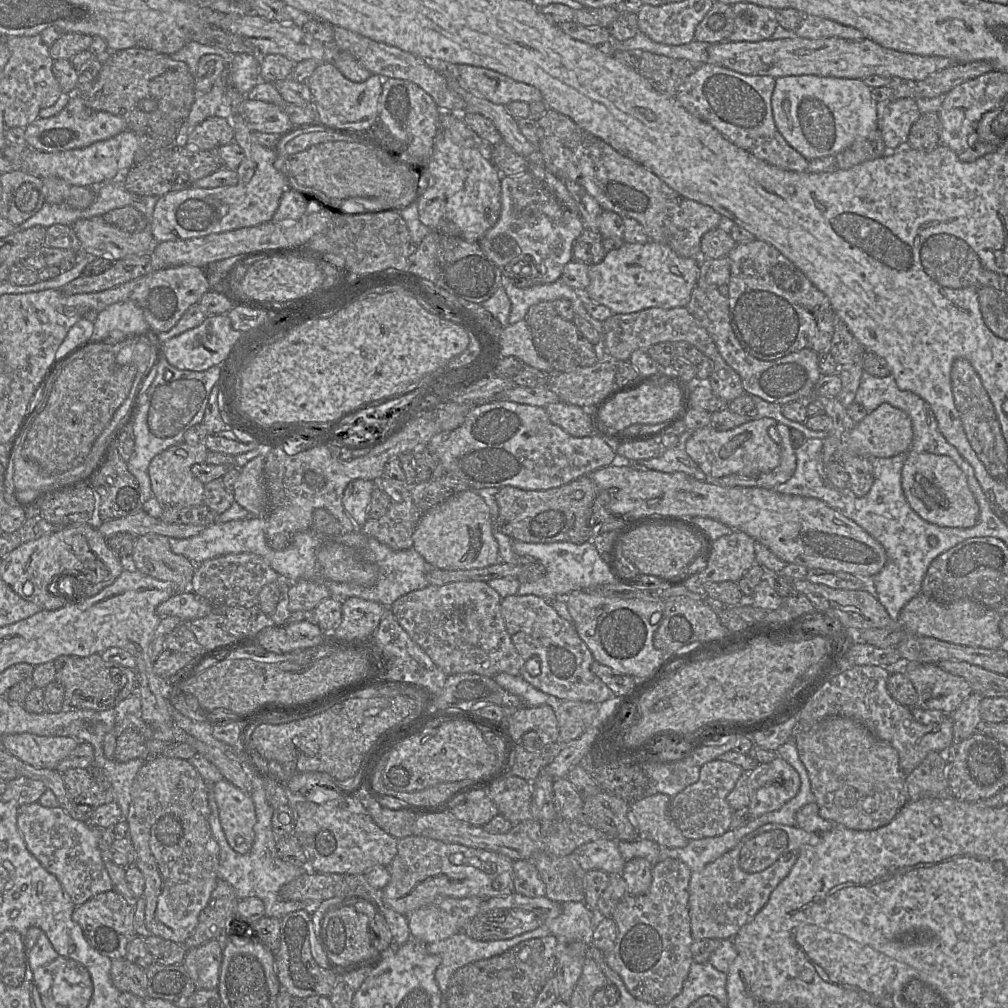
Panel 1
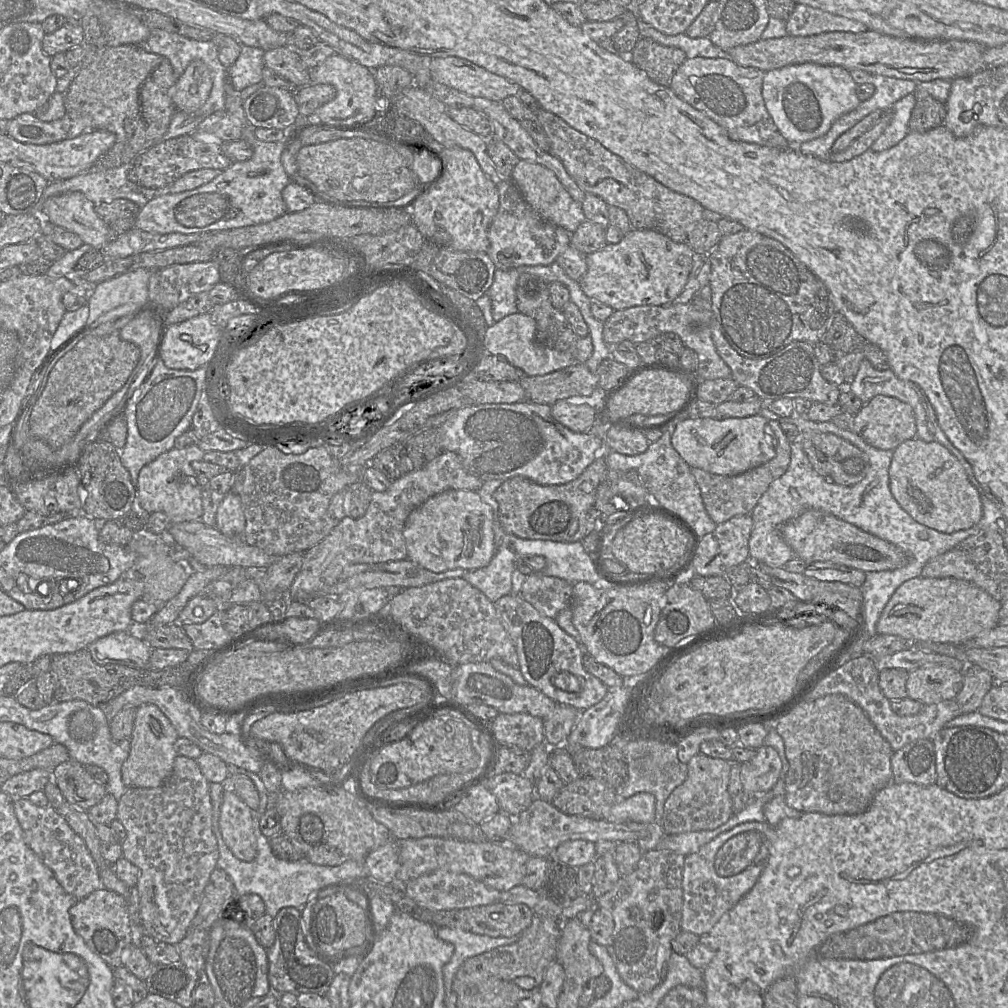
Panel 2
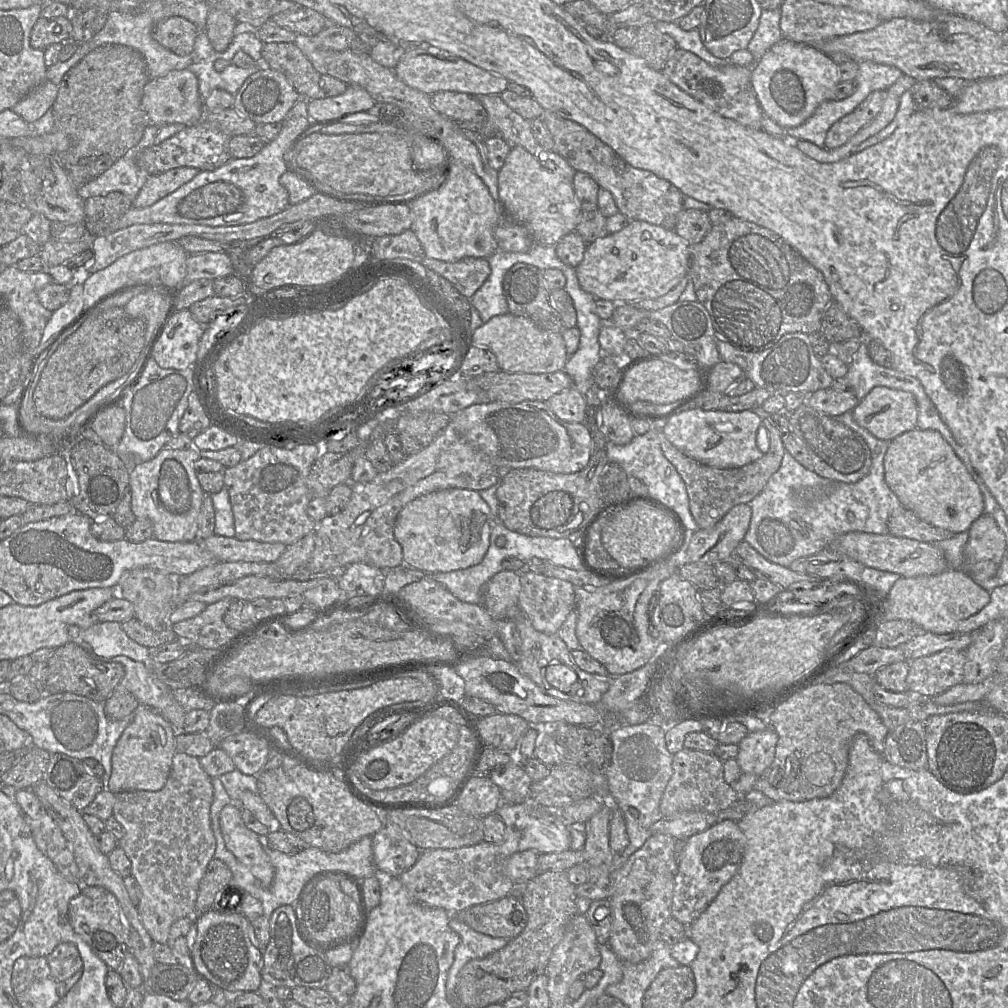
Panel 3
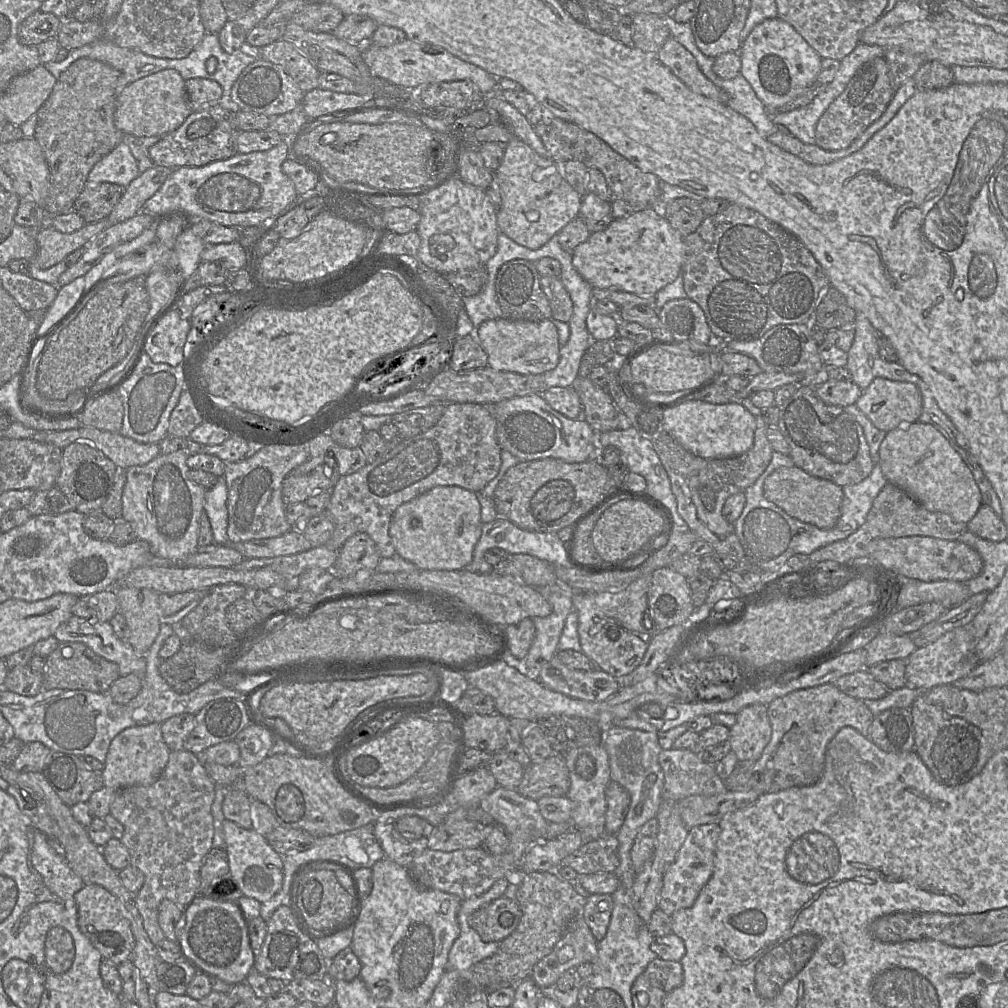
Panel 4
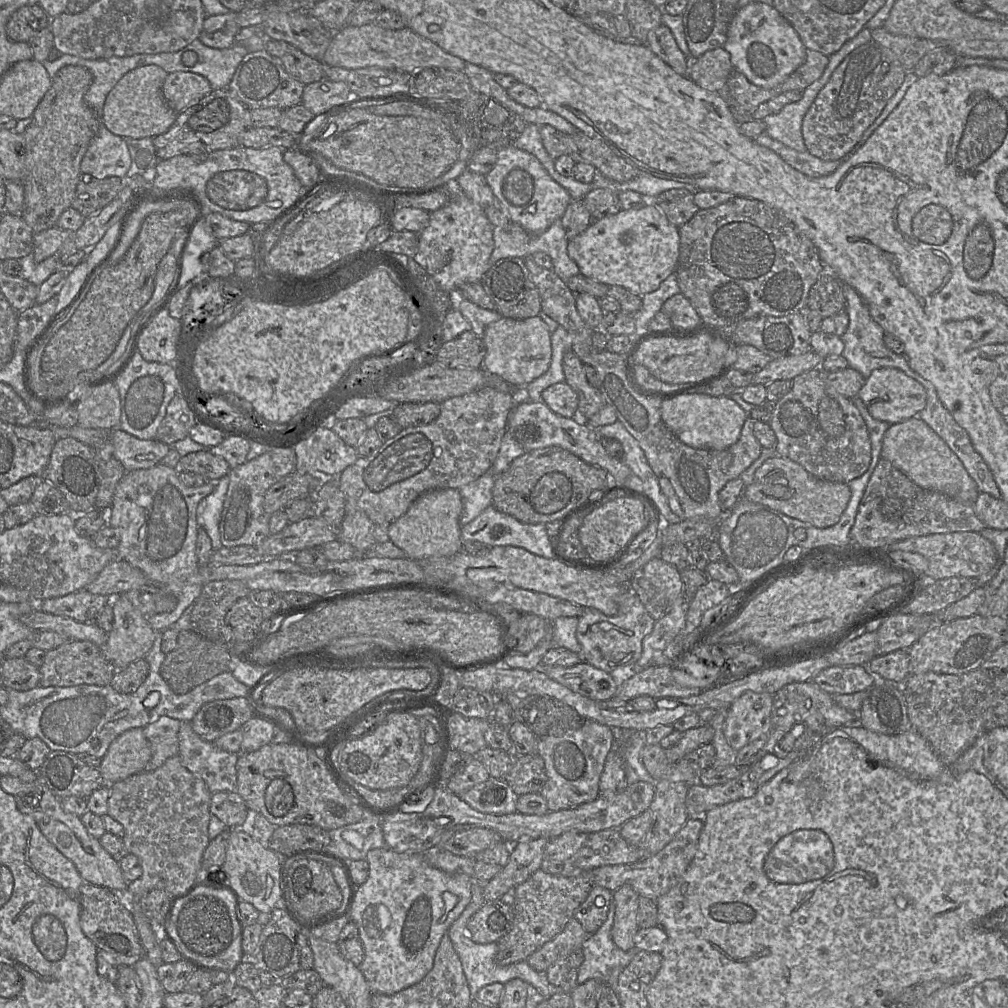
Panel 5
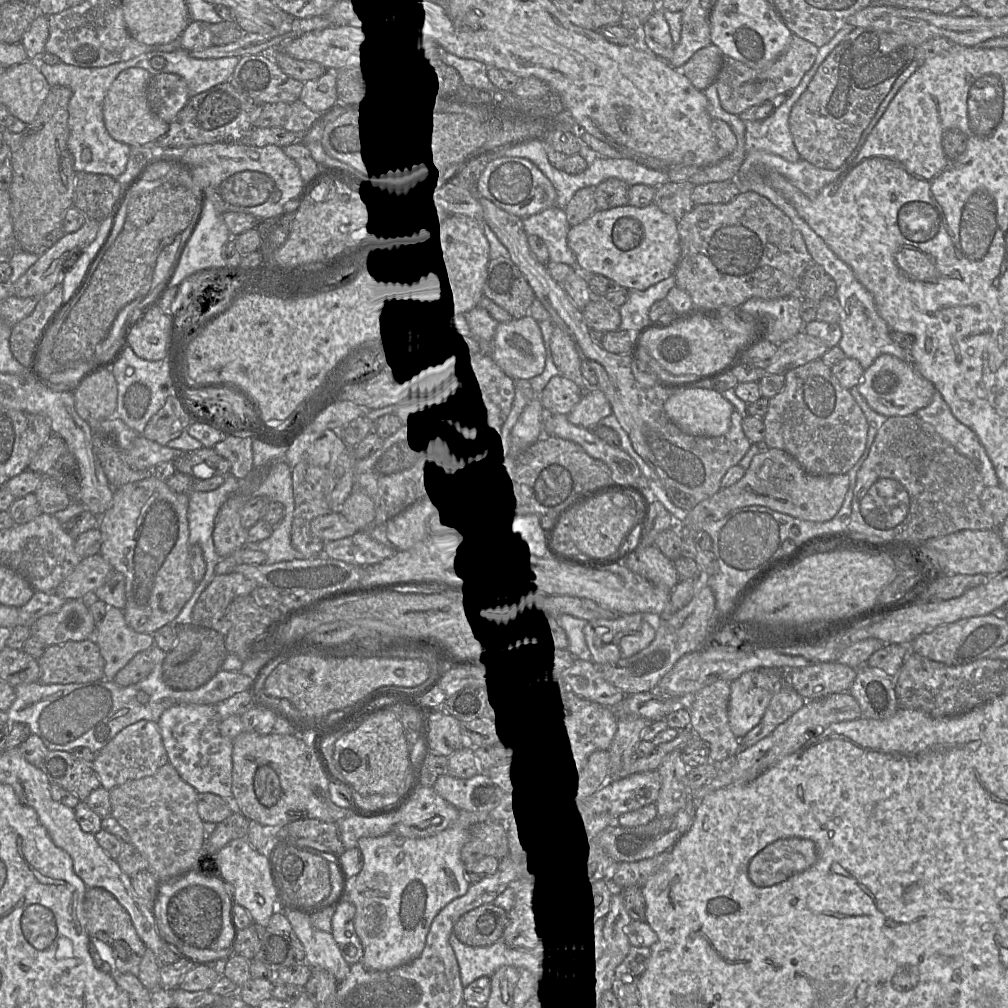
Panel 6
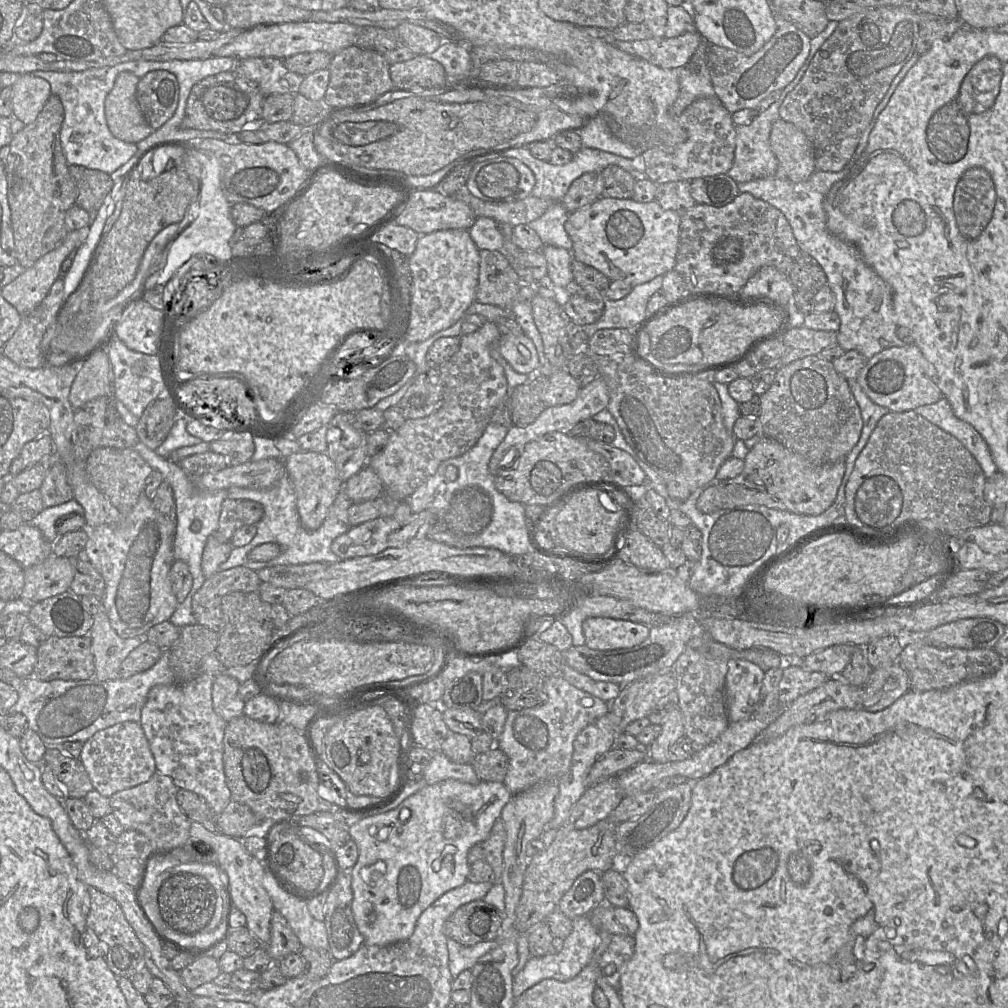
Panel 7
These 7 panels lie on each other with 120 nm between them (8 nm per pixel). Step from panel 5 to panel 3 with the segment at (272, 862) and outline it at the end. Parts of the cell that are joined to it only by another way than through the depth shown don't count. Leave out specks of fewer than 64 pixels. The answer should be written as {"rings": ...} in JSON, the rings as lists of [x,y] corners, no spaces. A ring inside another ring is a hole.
{"rings":[[[231,802],[221,810],[222,837],[226,848],[249,868],[258,886],[268,888],[273,882],[275,869],[261,844],[261,837],[245,826],[240,808],[239,803]]]}

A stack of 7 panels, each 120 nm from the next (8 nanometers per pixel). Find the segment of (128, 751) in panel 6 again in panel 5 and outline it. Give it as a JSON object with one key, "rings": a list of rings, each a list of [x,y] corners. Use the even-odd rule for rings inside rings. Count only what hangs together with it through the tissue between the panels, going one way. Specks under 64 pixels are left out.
{"rings":[[[161,716],[154,723],[143,728],[144,735],[151,745],[152,756],[144,771],[154,771],[167,759],[178,755],[178,732],[181,722],[167,716]]]}

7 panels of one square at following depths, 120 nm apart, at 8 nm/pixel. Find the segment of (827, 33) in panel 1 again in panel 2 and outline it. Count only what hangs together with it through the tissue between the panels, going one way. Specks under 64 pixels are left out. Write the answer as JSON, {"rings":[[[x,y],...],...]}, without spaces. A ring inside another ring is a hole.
{"rings":[[[798,3],[786,21],[786,30],[789,36],[803,37],[834,31],[861,33],[868,28],[859,21]]]}

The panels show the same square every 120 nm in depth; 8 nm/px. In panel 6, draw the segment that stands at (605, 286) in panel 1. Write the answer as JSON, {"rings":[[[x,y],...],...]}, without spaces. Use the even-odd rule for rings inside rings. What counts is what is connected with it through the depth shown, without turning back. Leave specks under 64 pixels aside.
{"rings":[[[655,203],[642,208],[627,204],[604,211],[598,210],[582,223],[570,227],[567,243],[583,274],[603,275],[627,290],[646,290],[670,277],[680,258],[678,221],[661,211]]]}

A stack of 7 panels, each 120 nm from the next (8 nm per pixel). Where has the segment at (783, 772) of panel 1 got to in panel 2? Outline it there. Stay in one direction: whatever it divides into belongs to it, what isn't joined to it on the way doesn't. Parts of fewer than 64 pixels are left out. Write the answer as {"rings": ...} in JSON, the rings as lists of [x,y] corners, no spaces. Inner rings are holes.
{"rings":[[[761,746],[749,761],[741,764],[743,791],[749,797],[755,797],[771,790],[781,771],[782,761],[778,752],[770,746]]]}

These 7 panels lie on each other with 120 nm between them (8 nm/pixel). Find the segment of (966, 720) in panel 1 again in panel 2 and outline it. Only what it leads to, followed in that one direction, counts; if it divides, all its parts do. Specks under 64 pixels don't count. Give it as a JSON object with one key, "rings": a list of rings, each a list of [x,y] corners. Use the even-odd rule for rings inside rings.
{"rings":[[[968,665],[963,675],[963,687],[956,701],[963,714],[978,711],[986,693],[996,682],[994,677],[977,665]]]}

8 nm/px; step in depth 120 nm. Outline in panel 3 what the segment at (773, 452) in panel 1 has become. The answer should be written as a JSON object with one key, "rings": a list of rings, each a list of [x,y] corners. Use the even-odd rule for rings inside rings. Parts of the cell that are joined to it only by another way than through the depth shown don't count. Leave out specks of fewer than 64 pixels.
{"rings":[[[683,410],[665,422],[661,430],[680,452],[695,461],[715,468],[737,468],[760,459],[770,447],[770,438],[762,419],[752,410]]]}

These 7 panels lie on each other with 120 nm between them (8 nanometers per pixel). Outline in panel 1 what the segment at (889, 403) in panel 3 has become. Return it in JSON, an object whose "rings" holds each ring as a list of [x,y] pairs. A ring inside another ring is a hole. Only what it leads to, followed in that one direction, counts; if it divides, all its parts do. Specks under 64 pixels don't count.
{"rings":[[[882,403],[874,411],[869,412],[845,436],[846,449],[865,458],[889,458],[907,452],[912,440],[913,427],[910,416],[888,403]]]}

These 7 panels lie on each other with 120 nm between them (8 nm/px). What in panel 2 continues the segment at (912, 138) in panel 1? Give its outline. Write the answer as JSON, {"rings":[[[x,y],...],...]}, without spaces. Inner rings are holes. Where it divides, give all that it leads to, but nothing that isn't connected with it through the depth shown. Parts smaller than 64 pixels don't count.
{"rings":[[[931,96],[916,100],[909,120],[909,131],[924,133],[944,124],[946,106]]]}

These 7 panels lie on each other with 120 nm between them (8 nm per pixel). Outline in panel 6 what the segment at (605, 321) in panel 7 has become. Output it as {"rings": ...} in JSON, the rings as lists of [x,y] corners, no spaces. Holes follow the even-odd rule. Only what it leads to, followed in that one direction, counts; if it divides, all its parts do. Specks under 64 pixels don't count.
{"rings":[[[671,275],[646,290],[628,290],[626,302],[618,309],[621,315],[619,329],[632,334],[643,328],[650,321],[650,307],[656,301],[665,299],[674,286],[676,286],[675,277]]]}

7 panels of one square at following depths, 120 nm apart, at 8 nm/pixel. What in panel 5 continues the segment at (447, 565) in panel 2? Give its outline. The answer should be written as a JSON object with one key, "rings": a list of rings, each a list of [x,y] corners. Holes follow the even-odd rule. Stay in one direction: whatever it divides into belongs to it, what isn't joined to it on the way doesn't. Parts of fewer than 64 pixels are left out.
{"rings":[[[433,489],[420,495],[407,512],[389,527],[390,540],[402,549],[407,558],[450,557],[463,550],[460,517],[463,510],[458,489]]]}

